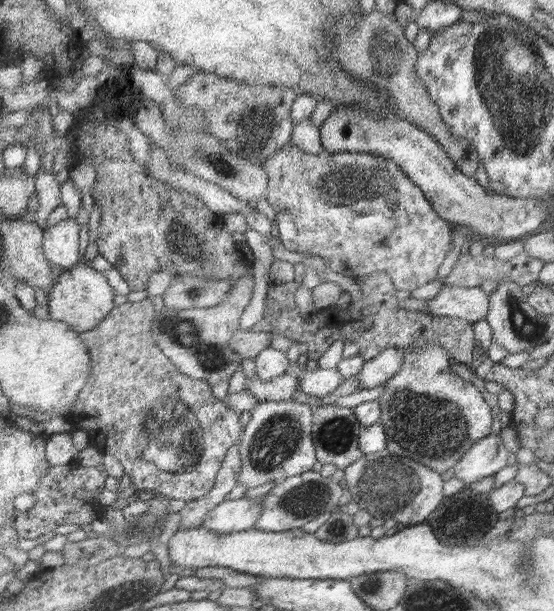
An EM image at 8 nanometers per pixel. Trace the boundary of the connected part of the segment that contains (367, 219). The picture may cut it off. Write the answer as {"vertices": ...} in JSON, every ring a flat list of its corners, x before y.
{"vertices":[[290,142,283,149,279,149,276,155,265,159,263,168,267,171,268,182,268,196,266,199,268,203,276,211,276,233,285,248,297,253,308,252,314,256,320,256,324,258,331,269,343,276,356,279,362,276,370,275,374,272,385,271,394,282,400,292,409,292,418,289,418,287,424,287,432,281,438,280,438,271,440,271,440,265,444,263,446,255,452,248,452,222,442,219,439,212,432,206,428,197,422,191,422,188,418,187,415,181,410,179,409,175,395,162,384,156,374,154,357,154,357,153,330,153,323,151,318,155,310,155,305,152,298,144]]}

